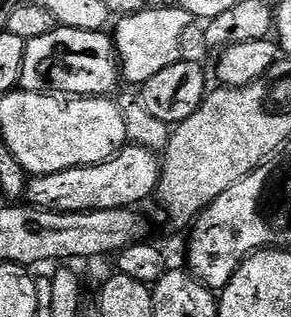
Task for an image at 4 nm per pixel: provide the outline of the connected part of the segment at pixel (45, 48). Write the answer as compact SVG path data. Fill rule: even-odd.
M55 26L44 37L26 40L23 91L57 93L62 97L106 97L120 83L120 64L114 40L106 31L85 31Z

